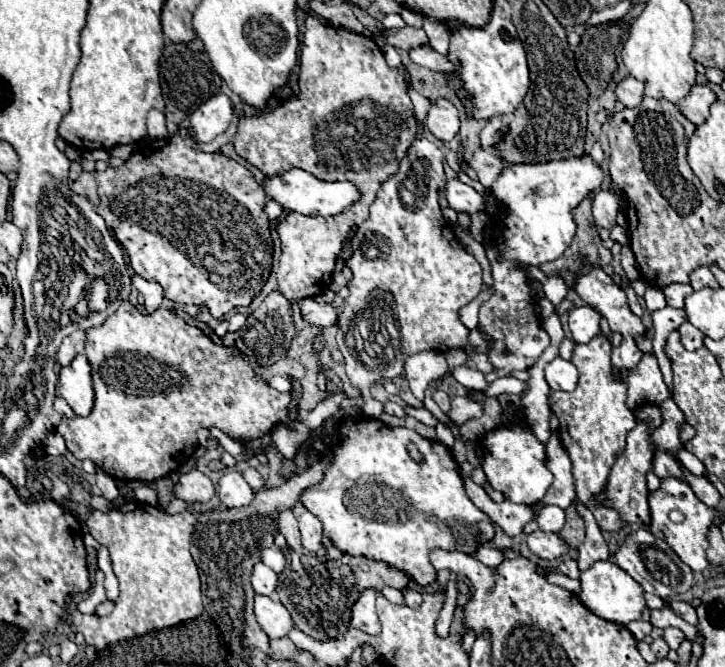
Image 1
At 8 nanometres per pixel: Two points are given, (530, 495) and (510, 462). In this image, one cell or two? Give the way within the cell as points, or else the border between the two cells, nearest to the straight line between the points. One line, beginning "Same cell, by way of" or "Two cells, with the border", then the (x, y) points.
Same cell, by way of (531, 495)

